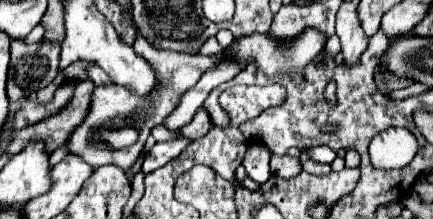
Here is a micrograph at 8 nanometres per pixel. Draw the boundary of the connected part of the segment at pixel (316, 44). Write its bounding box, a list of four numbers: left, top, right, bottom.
[231,28,323,76]

